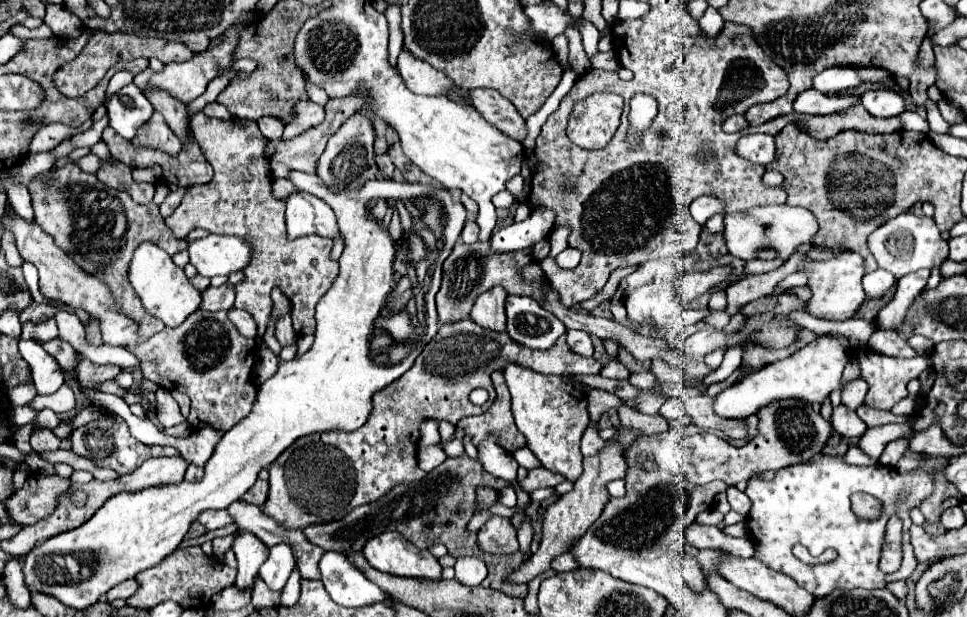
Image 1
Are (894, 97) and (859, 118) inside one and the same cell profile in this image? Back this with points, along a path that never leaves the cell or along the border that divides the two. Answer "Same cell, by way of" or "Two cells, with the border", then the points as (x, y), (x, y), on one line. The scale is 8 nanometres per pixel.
Two cells, with the border (861, 103), (861, 105), (872, 116), (875, 116), (876, 118), (891, 118), (894, 116), (899, 116)

